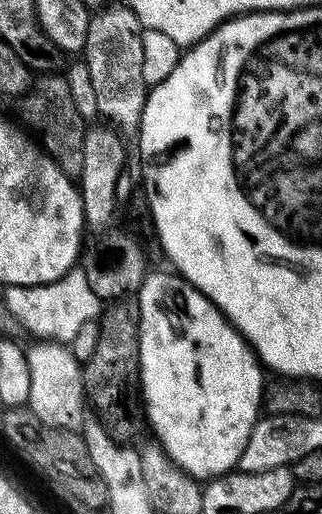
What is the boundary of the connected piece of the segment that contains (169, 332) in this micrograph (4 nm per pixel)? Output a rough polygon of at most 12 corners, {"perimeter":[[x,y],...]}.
{"perimeter":[[173,270],[138,299],[144,419],[181,471],[233,471],[264,368]]}

